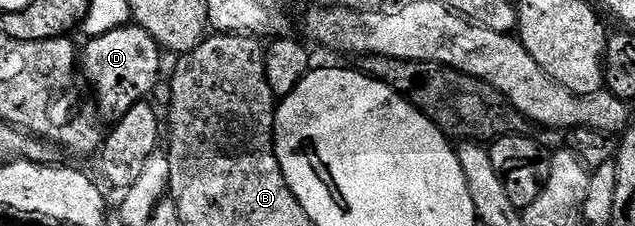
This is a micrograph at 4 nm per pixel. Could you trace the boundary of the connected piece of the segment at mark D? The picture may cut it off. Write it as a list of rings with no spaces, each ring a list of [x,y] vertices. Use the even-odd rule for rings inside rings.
[[[128,24],[119,26],[113,32],[105,32],[101,36],[91,38],[88,46],[81,50],[81,74],[91,81],[91,86],[95,89],[95,98],[99,101],[97,114],[100,119],[118,120],[133,108],[133,104],[150,99],[153,88],[161,81],[159,73],[163,70],[164,51],[160,50],[157,40],[145,32],[145,28]]]

